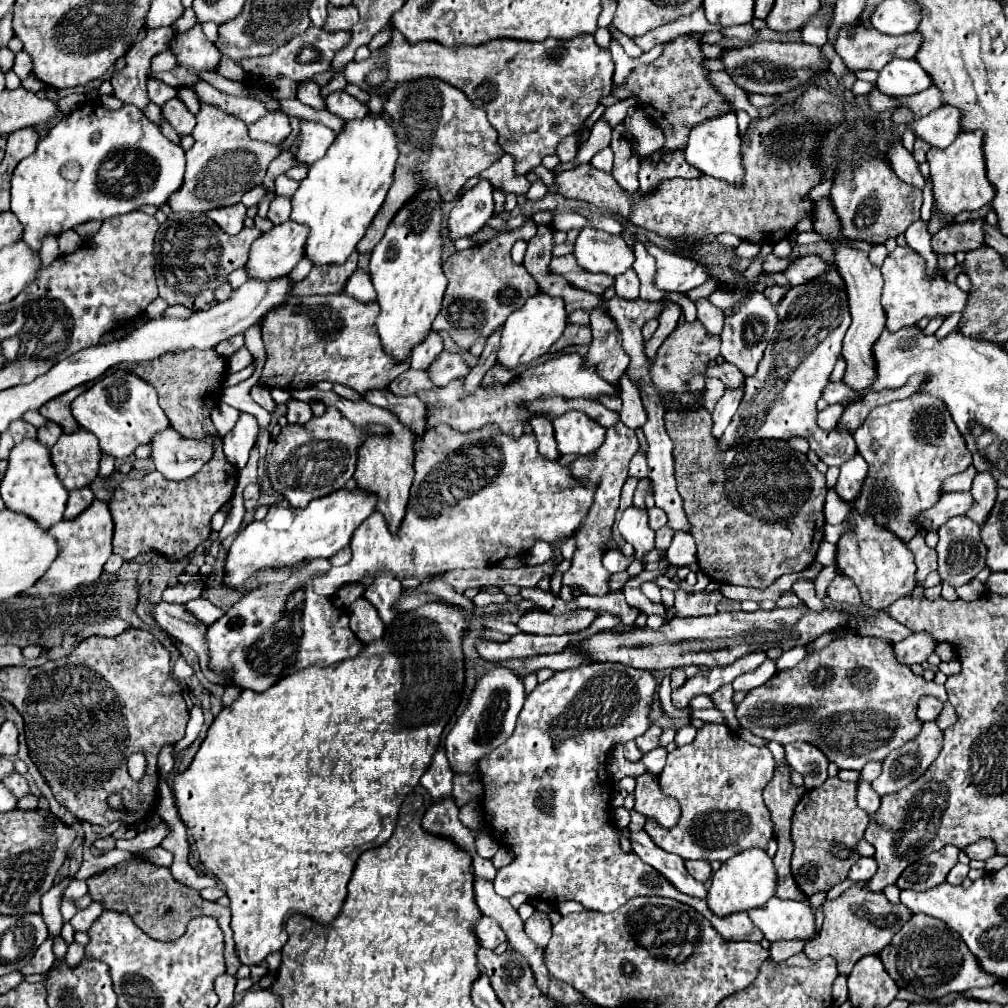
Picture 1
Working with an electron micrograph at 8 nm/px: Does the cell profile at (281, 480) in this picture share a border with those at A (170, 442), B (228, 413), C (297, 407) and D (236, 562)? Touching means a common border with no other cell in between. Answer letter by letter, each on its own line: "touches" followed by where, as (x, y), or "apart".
A: apart
B: apart
C: touches (301, 423)
D: touches (309, 501)

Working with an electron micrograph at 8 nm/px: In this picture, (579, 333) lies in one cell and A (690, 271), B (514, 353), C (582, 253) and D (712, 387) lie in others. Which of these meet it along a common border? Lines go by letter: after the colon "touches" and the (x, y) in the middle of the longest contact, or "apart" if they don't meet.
A: apart
B: touches (560, 336)
C: apart
D: apart

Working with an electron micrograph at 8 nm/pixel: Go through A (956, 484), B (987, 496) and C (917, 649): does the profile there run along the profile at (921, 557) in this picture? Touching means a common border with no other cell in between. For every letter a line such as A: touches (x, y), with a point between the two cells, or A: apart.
A: apart
B: apart
C: apart

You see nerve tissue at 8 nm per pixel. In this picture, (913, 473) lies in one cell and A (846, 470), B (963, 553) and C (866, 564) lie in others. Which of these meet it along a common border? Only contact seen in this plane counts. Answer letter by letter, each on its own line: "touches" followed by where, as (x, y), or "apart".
A: touches (865, 475)
B: apart
C: touches (879, 525)

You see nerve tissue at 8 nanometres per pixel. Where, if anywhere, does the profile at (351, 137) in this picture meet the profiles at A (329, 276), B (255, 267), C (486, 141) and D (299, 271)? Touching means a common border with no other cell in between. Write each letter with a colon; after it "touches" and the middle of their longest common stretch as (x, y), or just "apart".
A: touches (334, 262)
B: touches (307, 235)
C: touches (392, 176)
D: touches (309, 258)

